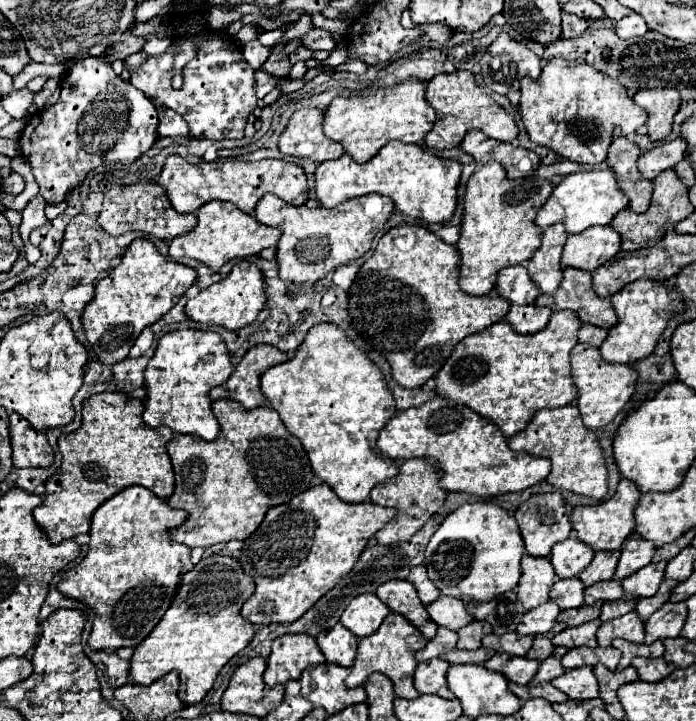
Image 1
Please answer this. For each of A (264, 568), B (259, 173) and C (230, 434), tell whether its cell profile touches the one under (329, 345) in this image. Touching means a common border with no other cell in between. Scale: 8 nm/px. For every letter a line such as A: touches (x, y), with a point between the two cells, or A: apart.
A: touches (340, 496)
B: apart
C: touches (295, 436)

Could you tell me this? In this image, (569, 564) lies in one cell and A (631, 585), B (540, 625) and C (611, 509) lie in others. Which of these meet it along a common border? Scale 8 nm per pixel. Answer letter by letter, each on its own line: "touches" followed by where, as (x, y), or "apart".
A: apart
B: apart
C: touches (584, 542)

